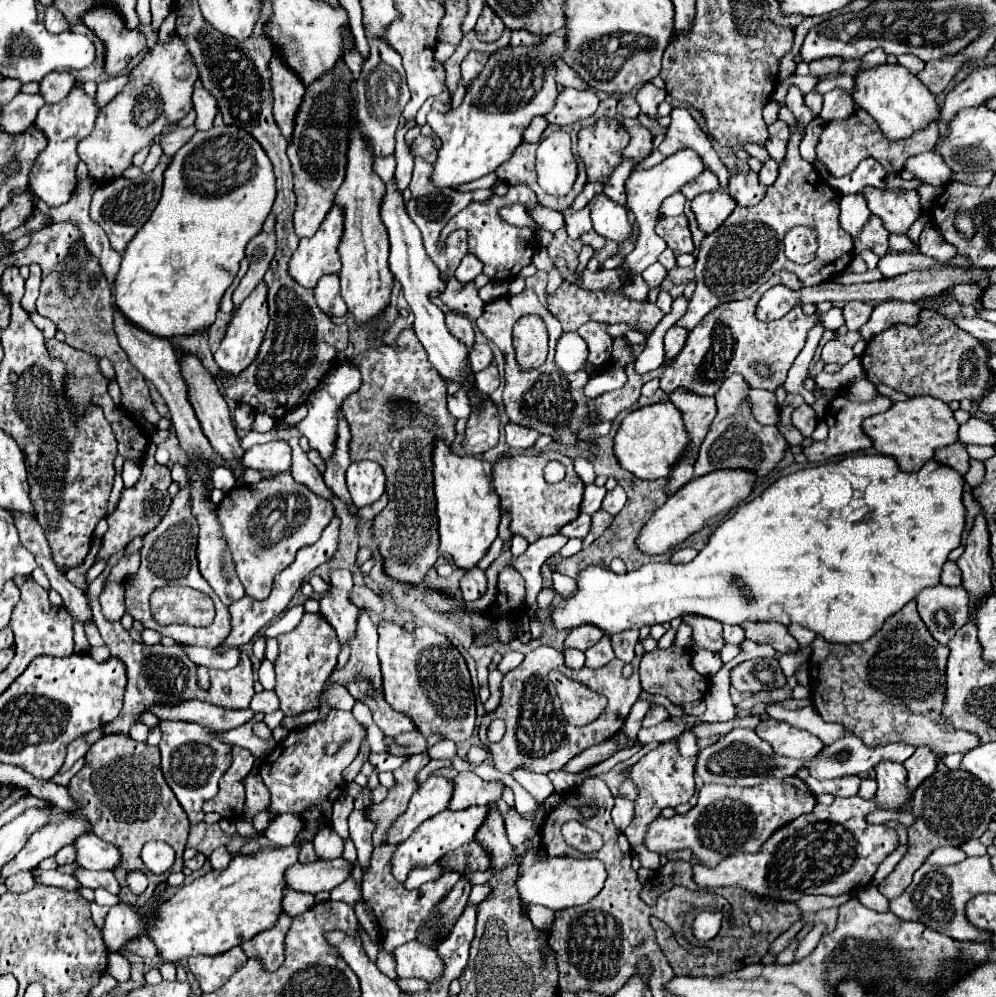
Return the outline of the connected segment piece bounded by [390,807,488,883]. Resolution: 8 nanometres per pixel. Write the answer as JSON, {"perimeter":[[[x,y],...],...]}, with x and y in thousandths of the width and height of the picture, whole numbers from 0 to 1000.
{"perimeter":[[[470,809],[466,813],[444,813],[432,821],[428,821],[408,844],[404,844],[400,848],[400,852],[396,854],[394,862],[392,862],[392,874],[396,878],[398,884],[406,884],[410,880],[410,874],[414,870],[430,870],[434,866],[438,866],[444,858],[448,858],[450,854],[456,854],[458,850],[464,850],[466,846],[472,846],[482,829],[482,825],[486,825],[486,817],[490,815],[488,809]]]}

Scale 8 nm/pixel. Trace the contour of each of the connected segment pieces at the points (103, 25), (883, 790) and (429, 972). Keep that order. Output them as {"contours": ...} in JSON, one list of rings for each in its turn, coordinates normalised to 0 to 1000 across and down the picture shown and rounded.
{"contours":[[[[96,5],[84,13],[82,23],[104,43],[104,73],[120,75],[133,57],[147,47],[147,37],[129,29],[120,11],[112,5]]],[[[884,765],[880,769],[880,785],[882,793],[878,797],[878,805],[888,813],[904,813],[916,799],[910,789],[912,773],[902,765]]],[[[406,946],[396,952],[400,980],[420,980],[426,984],[436,984],[444,978],[444,964],[436,952],[422,950],[422,946]]]]}

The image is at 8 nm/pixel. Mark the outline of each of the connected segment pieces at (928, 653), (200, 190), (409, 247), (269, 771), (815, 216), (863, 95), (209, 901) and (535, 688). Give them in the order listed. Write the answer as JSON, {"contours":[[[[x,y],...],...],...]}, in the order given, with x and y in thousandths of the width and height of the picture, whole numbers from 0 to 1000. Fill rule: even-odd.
{"contours":[[[[920,603],[892,619],[884,633],[867,645],[835,647],[819,637],[813,649],[813,669],[817,675],[813,699],[827,723],[855,731],[873,749],[906,743],[918,749],[932,747],[952,757],[972,755],[984,747],[982,737],[948,729],[944,717],[940,717],[944,705],[948,705],[952,649],[934,637],[920,613]]],[[[229,125],[197,131],[175,155],[175,161],[165,174],[161,204],[122,256],[120,272],[112,288],[118,312],[133,326],[165,340],[207,332],[217,322],[221,300],[239,274],[247,244],[263,232],[263,224],[273,210],[275,198],[273,163],[257,139],[239,127]]],[[[396,180],[392,184],[388,184],[388,198],[386,198],[386,204],[384,204],[384,222],[386,222],[386,226],[390,230],[390,236],[392,236],[390,268],[392,268],[394,276],[396,276],[396,280],[404,286],[406,298],[408,298],[410,306],[412,306],[416,318],[418,318],[416,320],[418,338],[426,346],[426,350],[430,354],[430,362],[440,370],[440,374],[444,376],[444,380],[456,382],[462,388],[466,388],[470,384],[468,376],[472,376],[472,374],[466,374],[466,370],[468,370],[466,364],[470,360],[470,350],[468,350],[468,346],[464,342],[460,342],[450,332],[450,328],[446,324],[446,314],[430,298],[432,292],[446,290],[446,284],[442,284],[442,280],[440,280],[442,272],[440,272],[440,268],[434,264],[434,260],[426,252],[422,232],[414,224],[414,220],[410,218],[410,214],[406,210],[406,204],[404,204],[404,196],[398,192]]],[[[333,711],[325,725],[317,723],[301,733],[293,733],[285,743],[281,743],[261,767],[261,777],[265,781],[265,787],[271,793],[271,807],[269,807],[269,811],[260,814],[253,820],[255,831],[263,836],[263,834],[267,834],[267,829],[275,819],[279,819],[283,815],[295,815],[307,825],[305,831],[299,836],[299,842],[313,844],[323,829],[331,827],[333,807],[347,791],[343,773],[359,757],[361,743],[365,737],[367,737],[367,731],[353,719],[351,713]],[[331,743],[343,745],[341,755],[337,755],[337,757],[325,755],[325,749]],[[295,773],[299,773],[299,777],[293,779],[291,775],[295,775]]],[[[795,85],[787,99],[787,105],[801,119],[801,129],[795,133],[791,143],[791,155],[783,165],[783,176],[775,188],[771,188],[769,198],[757,208],[739,208],[735,216],[703,244],[699,258],[699,292],[693,300],[691,312],[679,322],[681,328],[695,332],[717,308],[727,302],[739,302],[753,298],[765,284],[769,284],[777,272],[791,270],[803,278],[807,286],[823,286],[827,282],[843,276],[855,262],[853,236],[841,224],[841,194],[821,176],[821,172],[809,163],[803,153],[803,133],[817,119],[815,111],[807,105],[805,91]],[[797,226],[813,226],[821,232],[821,254],[811,266],[801,266],[787,256],[787,236]]],[[[884,65],[873,71],[863,71],[859,75],[857,101],[876,115],[886,135],[896,143],[926,131],[936,121],[940,121],[944,113],[938,95],[928,87],[928,83],[924,83],[920,75],[916,75],[906,65]]],[[[299,846],[283,852],[265,852],[255,858],[241,858],[235,860],[225,874],[209,874],[207,878],[199,880],[191,888],[179,892],[173,900],[169,900],[161,910],[155,914],[155,924],[151,934],[147,936],[155,948],[163,964],[167,966],[181,966],[191,958],[221,958],[229,952],[243,948],[245,944],[253,942],[261,934],[275,930],[277,922],[283,916],[283,900],[285,900],[285,874],[299,864]]],[[[554,655],[554,657],[546,657],[546,659],[526,659],[526,663],[518,671],[514,671],[512,675],[506,677],[504,705],[496,713],[496,719],[504,721],[508,725],[506,741],[502,745],[492,745],[488,739],[488,731],[480,731],[484,749],[490,751],[496,759],[496,769],[504,775],[512,775],[520,769],[526,769],[530,773],[548,777],[552,773],[562,773],[574,759],[582,757],[586,751],[616,739],[624,731],[624,727],[633,715],[633,709],[641,703],[643,663],[644,659],[636,661],[636,675],[633,679],[624,677],[627,665],[622,661],[616,661],[606,671],[598,671],[598,673],[586,669],[586,671],[578,673],[578,679],[576,679],[576,673],[566,667],[564,655]],[[552,673],[562,673],[568,679],[594,689],[594,693],[606,697],[610,701],[610,709],[602,715],[602,719],[598,723],[594,723],[586,729],[572,727],[562,711],[562,701],[556,693],[556,687],[550,681]]]]}

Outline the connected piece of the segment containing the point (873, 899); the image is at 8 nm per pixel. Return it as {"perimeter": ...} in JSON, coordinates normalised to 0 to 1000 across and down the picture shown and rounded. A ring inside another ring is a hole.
{"perimeter":[[[873,886],[867,892],[863,892],[859,896],[859,900],[867,910],[873,910],[873,912],[880,912],[880,914],[892,914],[892,902],[880,892],[878,886]]]}

